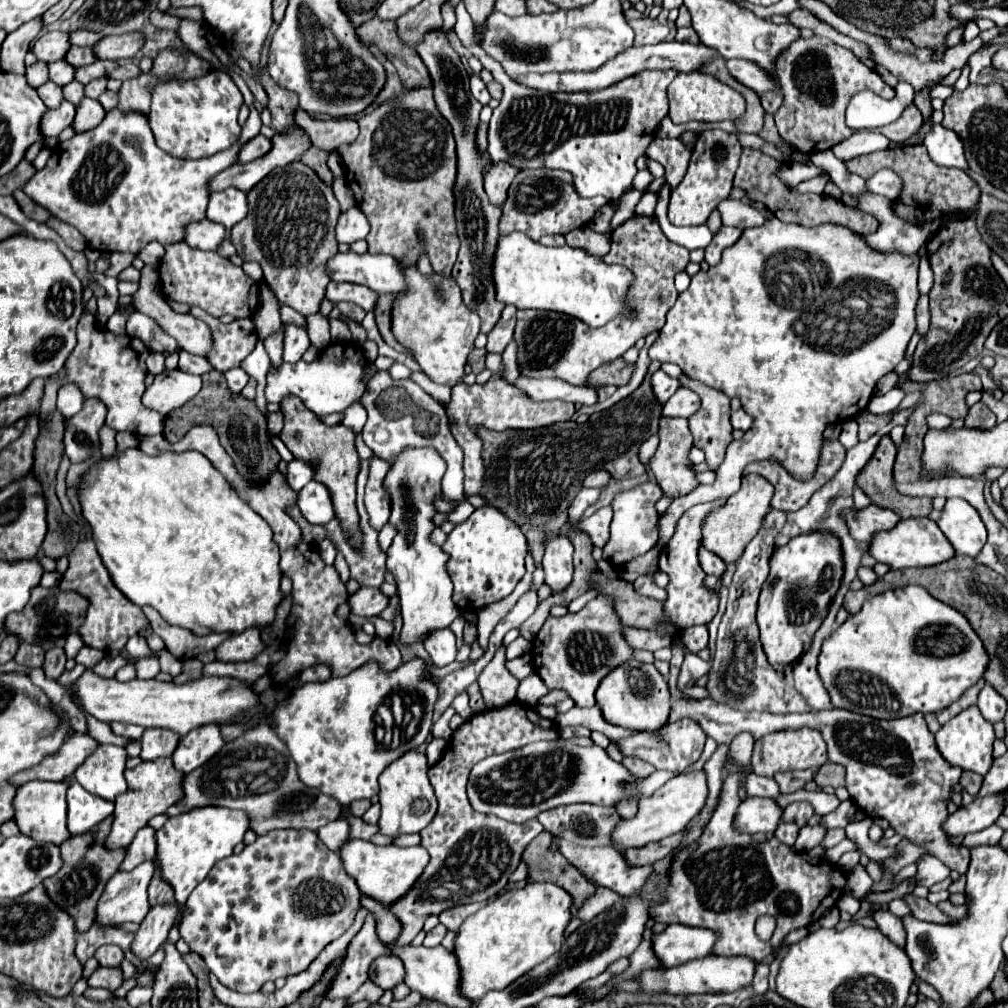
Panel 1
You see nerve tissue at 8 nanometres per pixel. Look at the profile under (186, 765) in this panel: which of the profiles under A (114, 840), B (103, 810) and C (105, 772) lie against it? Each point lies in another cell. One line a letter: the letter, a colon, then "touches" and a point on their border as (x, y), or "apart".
A: touches (176, 767)
B: apart
C: apart

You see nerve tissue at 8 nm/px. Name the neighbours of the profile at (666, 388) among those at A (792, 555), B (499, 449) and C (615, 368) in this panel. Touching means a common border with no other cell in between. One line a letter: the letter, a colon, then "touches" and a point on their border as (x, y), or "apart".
A: apart
B: touches (652, 388)
C: apart

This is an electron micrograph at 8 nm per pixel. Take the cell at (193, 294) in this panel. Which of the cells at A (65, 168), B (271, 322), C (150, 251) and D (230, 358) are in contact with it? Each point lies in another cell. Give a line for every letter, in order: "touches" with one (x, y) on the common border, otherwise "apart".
A: touches (174, 242)
B: touches (259, 299)
C: touches (162, 256)
D: touches (206, 311)

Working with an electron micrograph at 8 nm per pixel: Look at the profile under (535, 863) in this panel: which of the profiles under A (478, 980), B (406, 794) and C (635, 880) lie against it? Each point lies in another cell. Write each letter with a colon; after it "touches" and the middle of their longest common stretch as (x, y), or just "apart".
A: touches (558, 885)
B: apart
C: touches (577, 870)

